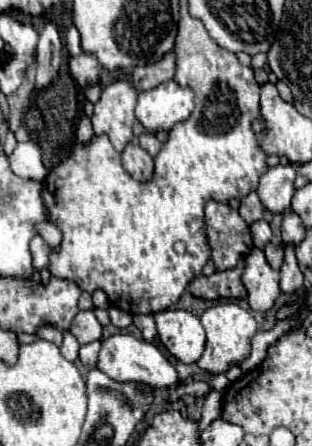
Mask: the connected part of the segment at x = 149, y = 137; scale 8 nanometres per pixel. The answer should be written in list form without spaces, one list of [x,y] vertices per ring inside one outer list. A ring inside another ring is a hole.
[[[144,133],[144,135],[140,135],[140,137],[138,137],[138,143],[140,143],[140,147],[146,149],[152,157],[158,155],[158,151],[162,149],[162,143],[160,143],[152,133]]]

